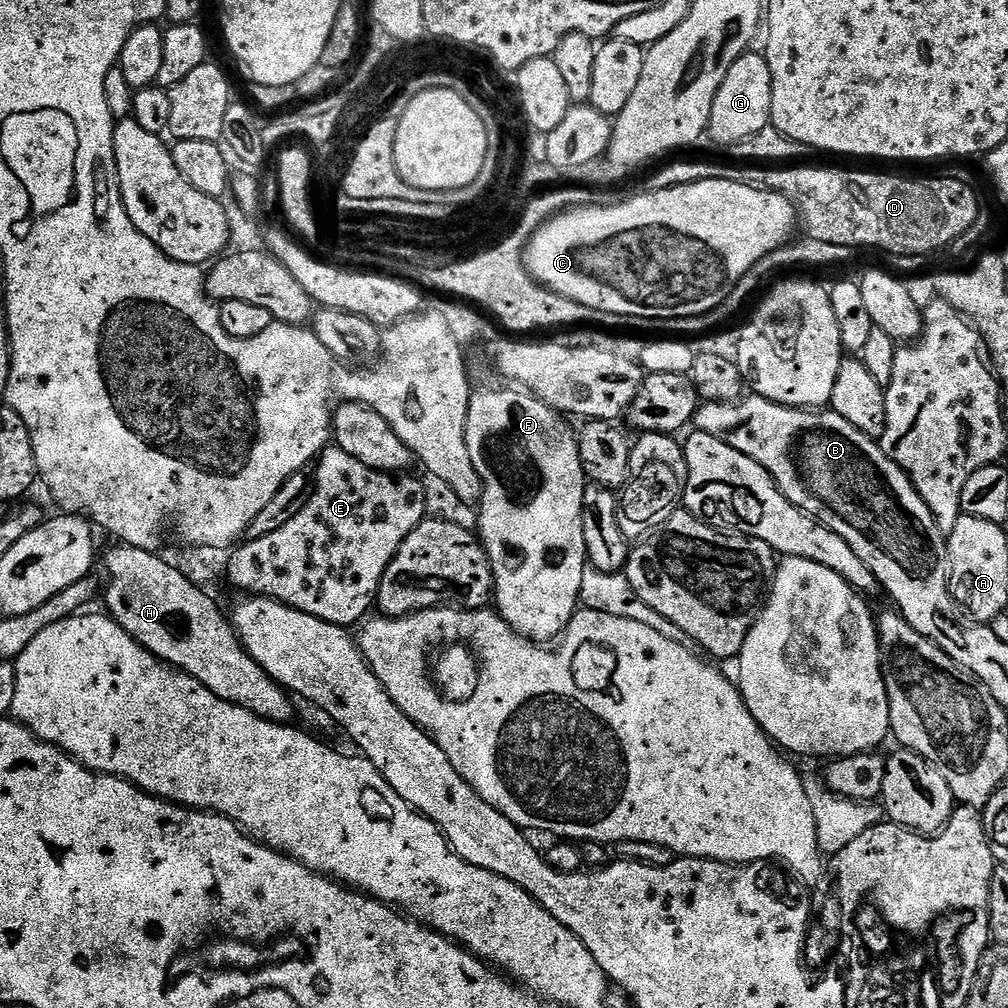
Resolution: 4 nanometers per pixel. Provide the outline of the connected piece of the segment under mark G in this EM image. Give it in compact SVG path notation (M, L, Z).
M759 51L743 52L730 66L718 94L714 94L714 106L710 110L707 135L716 144L731 146L758 134L769 127L772 118L772 75L768 60Z

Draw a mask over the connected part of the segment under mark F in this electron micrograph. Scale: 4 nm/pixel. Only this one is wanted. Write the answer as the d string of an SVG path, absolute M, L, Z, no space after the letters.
M512 386L504 387L508 388L479 389L477 387L472 393L472 401L468 403L466 446L470 450L470 462L474 462L474 470L481 472L484 477L484 489L478 505L478 511L480 511L478 535L492 567L495 611L499 612L501 618L511 626L516 635L525 636L527 640L537 642L552 642L563 633L572 621L572 615L581 607L582 574L588 564L586 538L582 534L582 510L584 509L582 498L586 487L586 477L580 457L580 441L574 428L572 432L571 426L568 425L571 423L561 413L555 412L550 406L546 406L546 402L542 402L527 390L517 390Z

